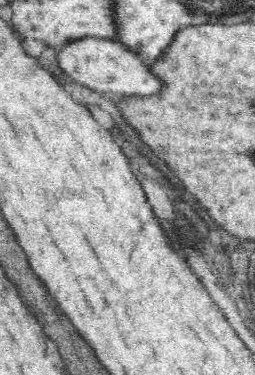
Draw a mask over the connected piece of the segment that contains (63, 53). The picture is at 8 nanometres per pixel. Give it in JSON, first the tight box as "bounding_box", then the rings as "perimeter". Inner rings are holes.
{"bounding_box":[56,38,162,96],"perimeter":[[[84,38],[57,46],[56,60],[62,72],[66,73],[79,87],[88,87],[98,93],[112,92],[125,96],[150,96],[162,88],[162,83],[151,76],[145,62],[134,57],[122,44],[110,39]]]}

